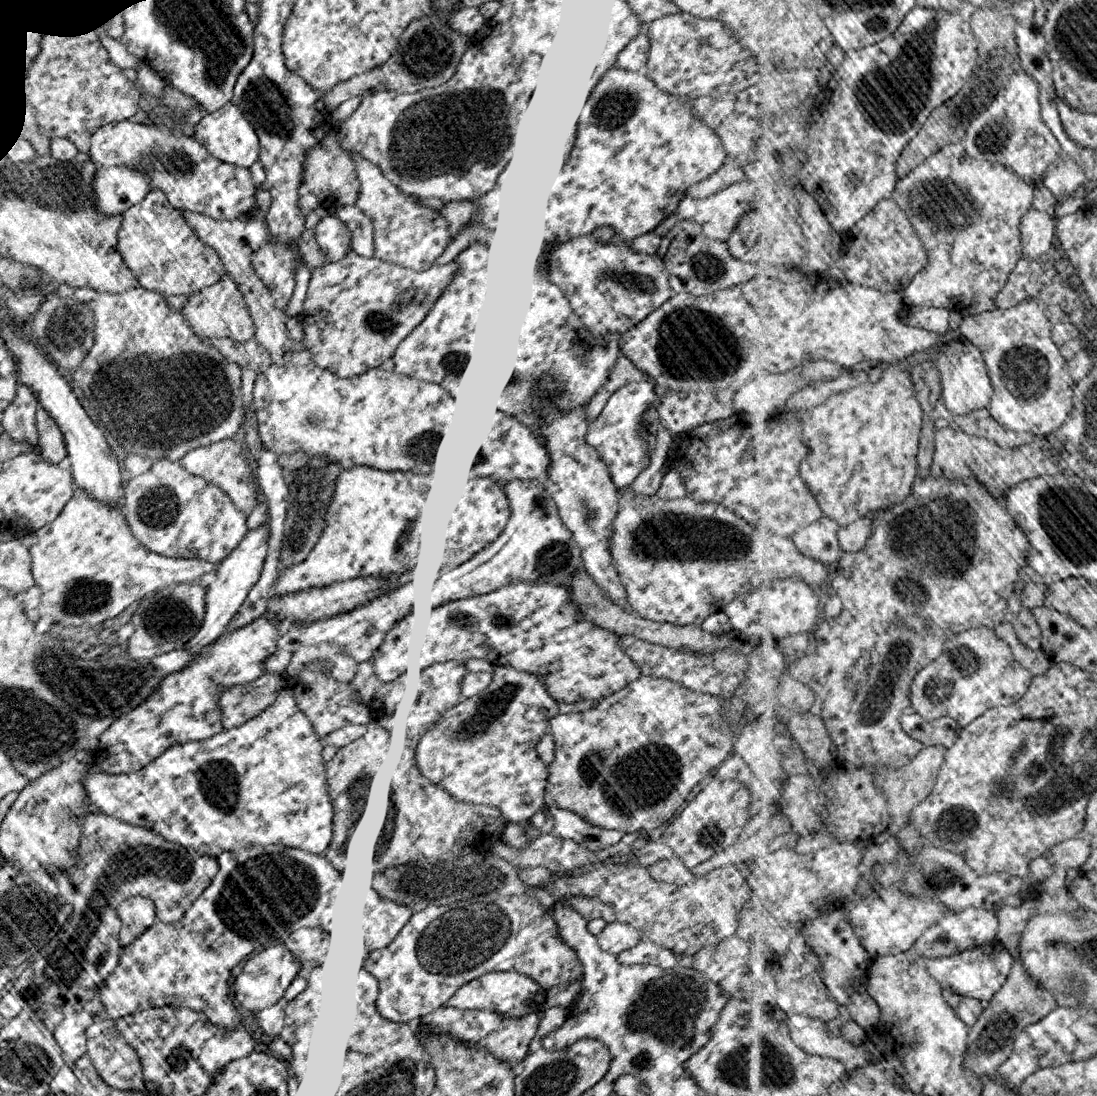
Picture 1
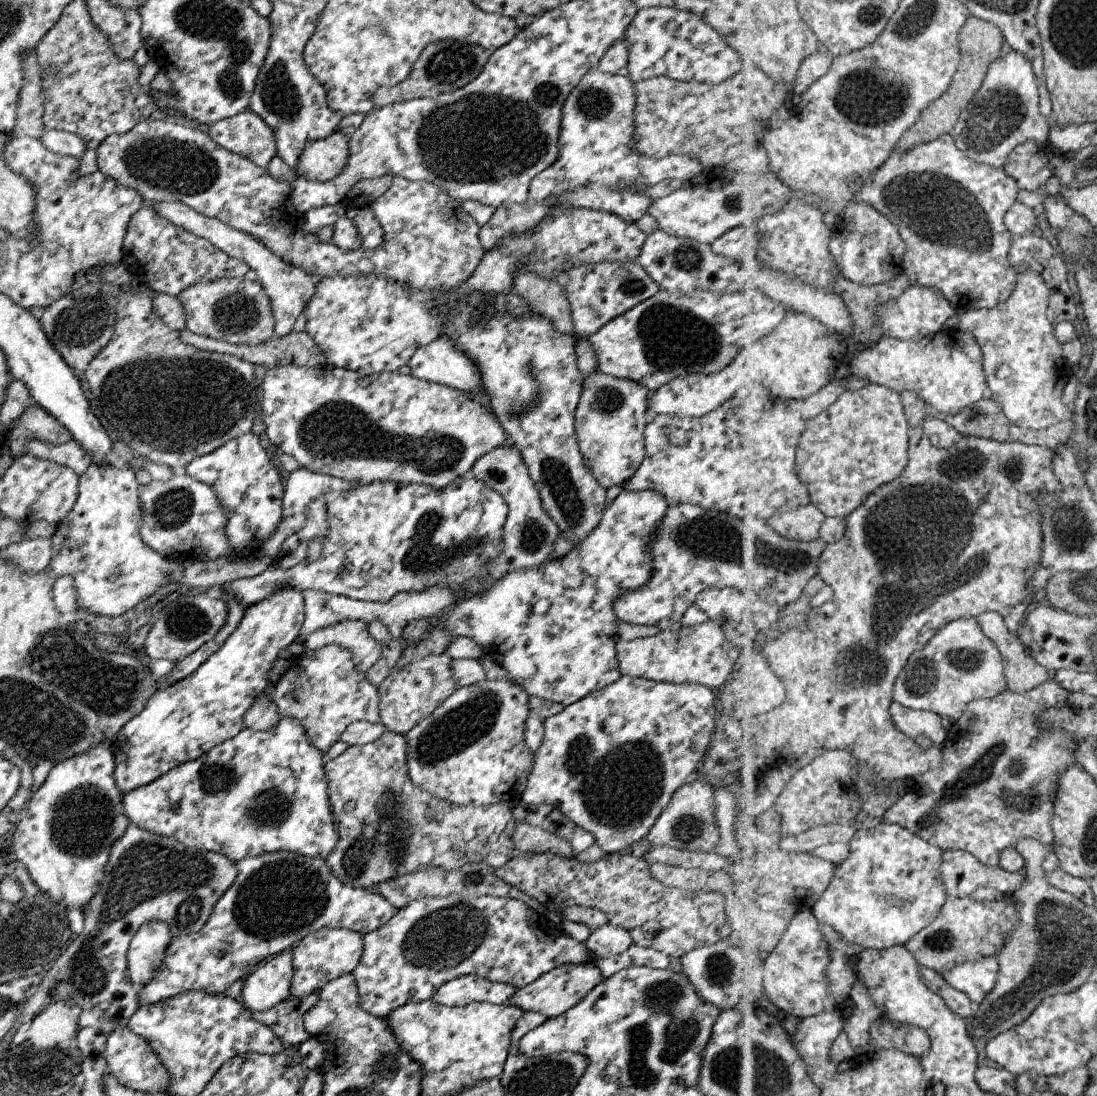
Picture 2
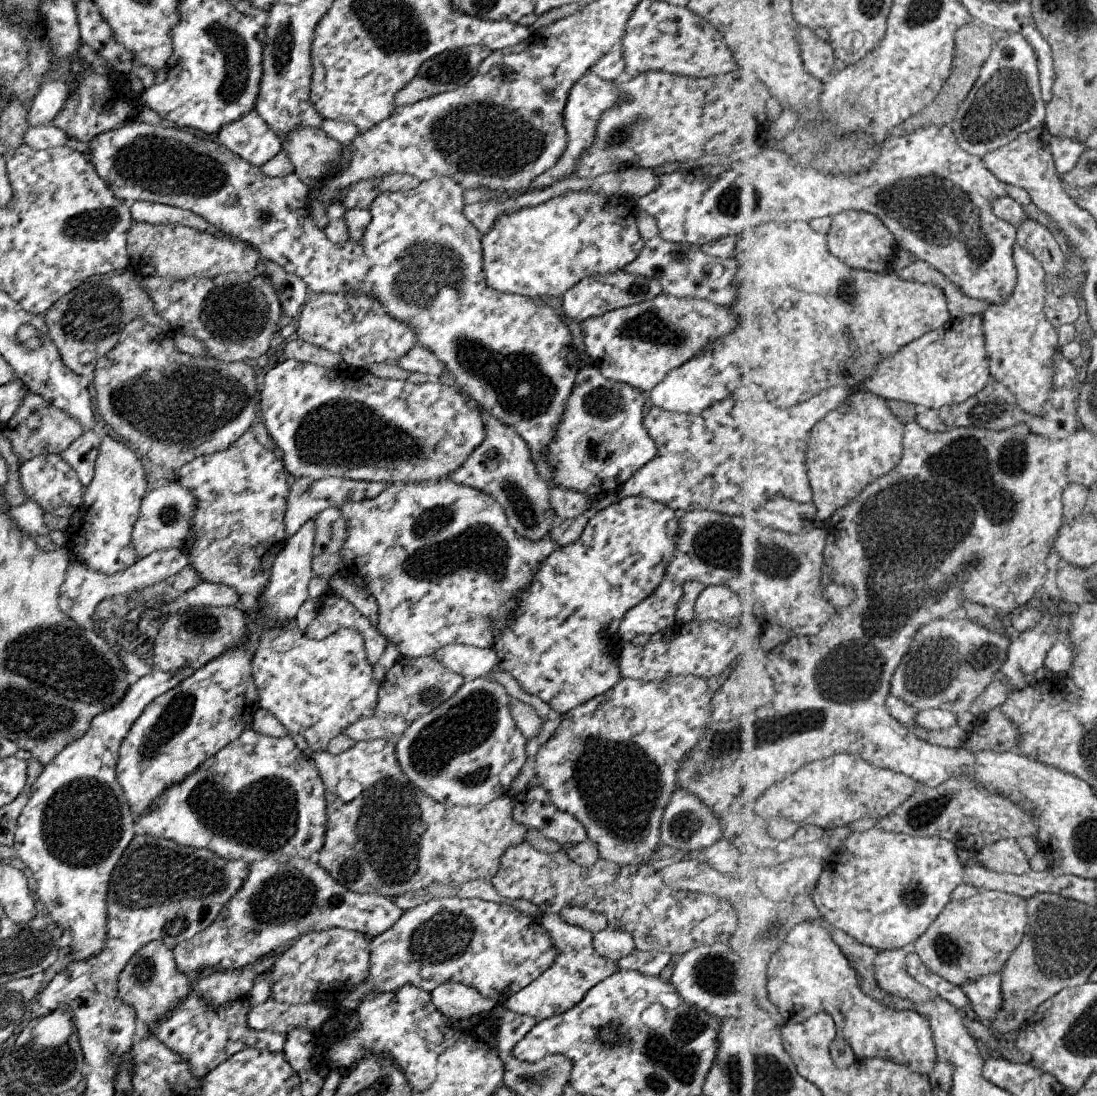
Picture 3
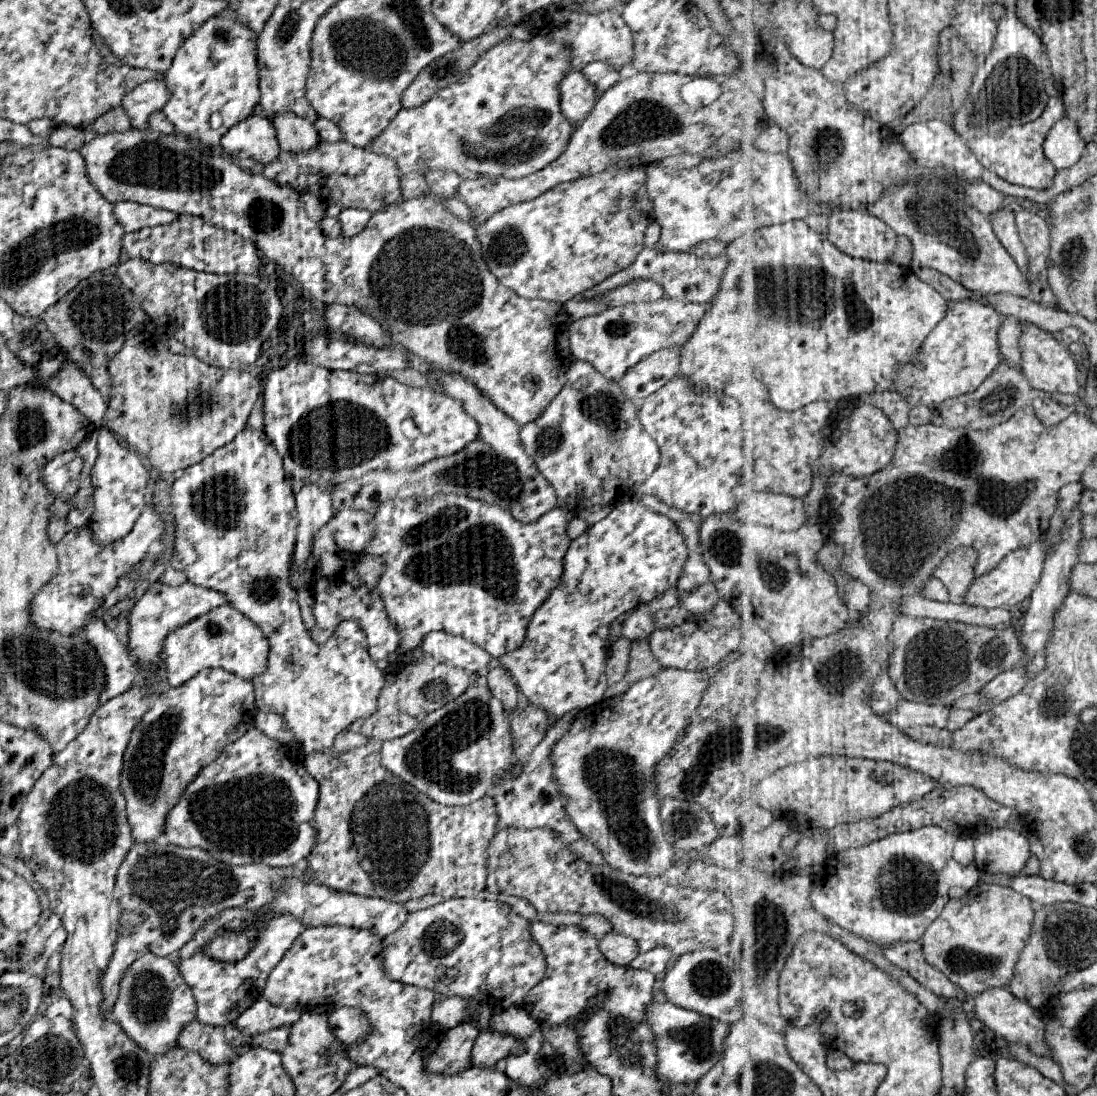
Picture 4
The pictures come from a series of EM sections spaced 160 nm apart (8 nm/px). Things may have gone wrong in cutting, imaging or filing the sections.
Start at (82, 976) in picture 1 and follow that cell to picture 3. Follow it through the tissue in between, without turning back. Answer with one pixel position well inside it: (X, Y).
(166, 893)

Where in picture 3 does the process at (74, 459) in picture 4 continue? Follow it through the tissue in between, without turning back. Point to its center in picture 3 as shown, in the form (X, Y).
(48, 480)

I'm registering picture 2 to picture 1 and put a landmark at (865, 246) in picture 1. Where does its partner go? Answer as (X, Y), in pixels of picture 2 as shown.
(855, 244)

